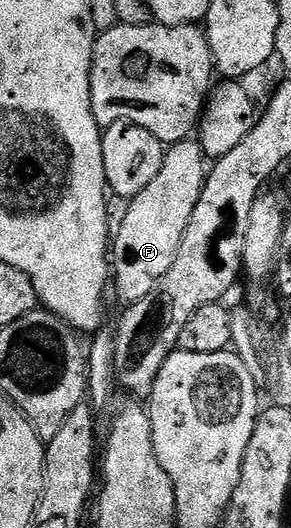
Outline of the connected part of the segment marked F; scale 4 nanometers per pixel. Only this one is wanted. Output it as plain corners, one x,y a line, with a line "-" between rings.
199,142
174,143
165,150
158,177
127,204
128,212
120,228
117,231
115,228
110,243
110,283
114,291
116,287
116,295
124,305
142,301
166,277
170,265
174,265
178,245
182,245
182,233
186,233
194,205
202,197
205,178
206,156

